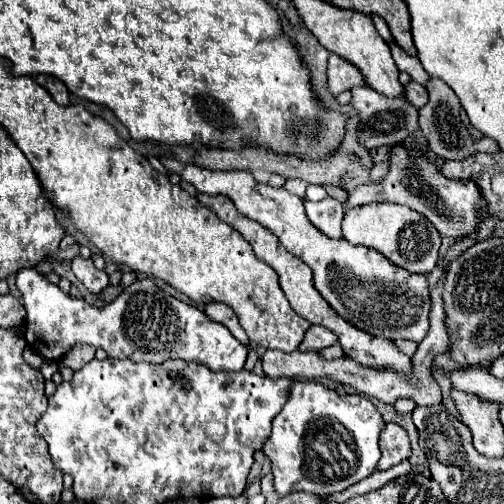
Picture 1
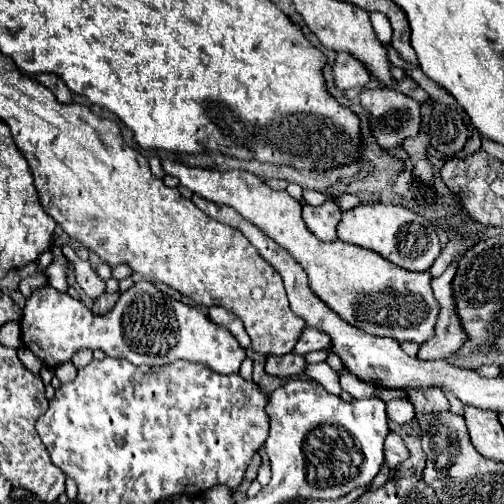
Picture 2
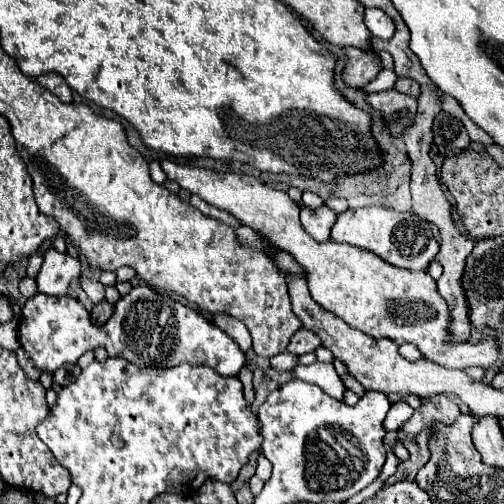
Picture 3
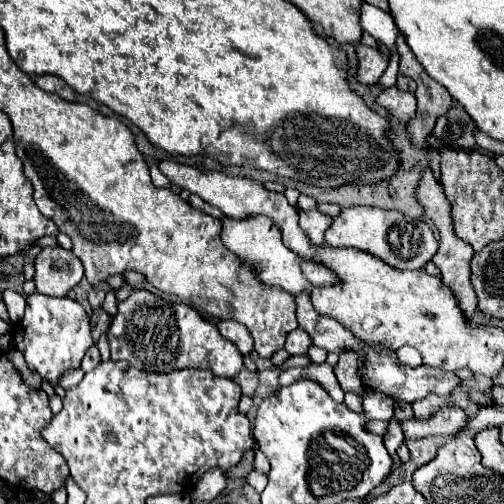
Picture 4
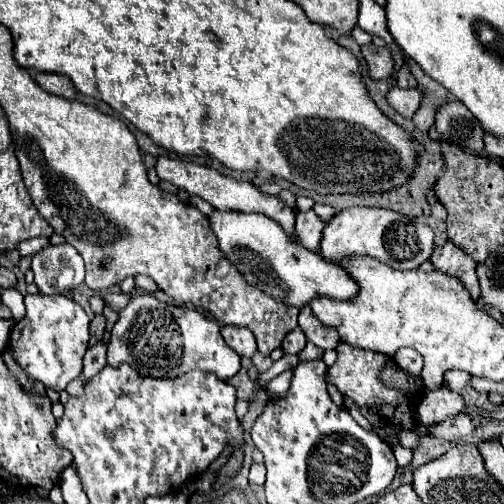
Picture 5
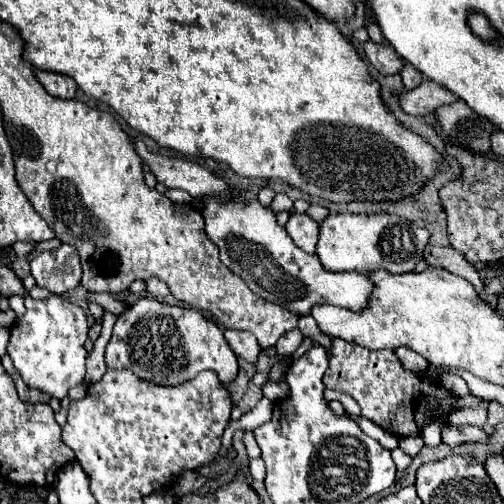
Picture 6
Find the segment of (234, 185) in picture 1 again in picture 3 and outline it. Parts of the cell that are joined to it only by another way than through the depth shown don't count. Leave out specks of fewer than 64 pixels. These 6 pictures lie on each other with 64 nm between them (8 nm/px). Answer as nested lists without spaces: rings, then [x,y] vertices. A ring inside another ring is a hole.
[[[162,160],[160,164],[164,174],[170,180],[176,180],[184,190],[190,190],[220,210],[232,212],[242,224],[256,228],[274,246],[286,250],[304,268],[312,298],[324,306],[324,310],[342,318],[348,326],[374,338],[392,338],[396,344],[412,342],[422,350],[426,360],[442,364],[444,368],[494,368],[498,360],[498,344],[494,338],[484,338],[480,344],[448,344],[448,306],[436,292],[436,282],[426,270],[400,270],[384,262],[374,252],[338,242],[316,242],[300,224],[300,206],[292,202],[286,192],[262,184],[256,176],[236,172],[222,174],[196,166],[190,168],[172,160]]]

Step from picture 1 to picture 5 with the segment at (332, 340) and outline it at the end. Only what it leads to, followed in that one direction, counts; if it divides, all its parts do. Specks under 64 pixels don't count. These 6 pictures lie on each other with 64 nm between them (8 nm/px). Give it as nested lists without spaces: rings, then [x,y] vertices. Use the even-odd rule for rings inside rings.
[[[294,328],[292,332],[288,332],[288,336],[284,338],[284,344],[282,344],[282,350],[286,354],[298,354],[302,352],[306,346],[306,336],[300,328]]]

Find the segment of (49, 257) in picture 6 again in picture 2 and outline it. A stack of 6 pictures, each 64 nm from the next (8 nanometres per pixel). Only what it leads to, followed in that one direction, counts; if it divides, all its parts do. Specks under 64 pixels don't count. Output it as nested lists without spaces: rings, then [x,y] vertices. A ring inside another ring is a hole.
[[[54,246],[52,248],[56,260],[52,262],[52,266],[48,268],[48,278],[50,278],[50,286],[54,286],[56,290],[60,292],[66,292],[68,290],[68,282],[66,282],[66,266],[68,266],[68,260],[64,258],[60,246]]]

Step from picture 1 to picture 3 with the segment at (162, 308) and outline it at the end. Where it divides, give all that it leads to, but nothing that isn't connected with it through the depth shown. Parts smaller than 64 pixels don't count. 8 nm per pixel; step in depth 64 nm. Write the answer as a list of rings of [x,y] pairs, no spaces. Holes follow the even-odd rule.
[[[138,284],[122,296],[104,326],[94,324],[78,300],[70,296],[48,296],[36,292],[22,308],[18,338],[34,364],[50,374],[64,364],[74,364],[86,350],[94,350],[98,346],[104,346],[108,356],[126,358],[136,366],[170,368],[188,362],[210,366],[222,376],[236,376],[246,362],[246,356],[238,344],[206,320],[198,310],[180,302],[174,302],[172,308],[172,300],[168,296],[146,284]]]

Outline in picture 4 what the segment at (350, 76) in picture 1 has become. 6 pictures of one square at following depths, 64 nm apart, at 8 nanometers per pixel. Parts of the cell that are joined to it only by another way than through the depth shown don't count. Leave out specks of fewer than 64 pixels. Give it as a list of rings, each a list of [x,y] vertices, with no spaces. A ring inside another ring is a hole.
[[[356,44],[356,56],[358,56],[356,80],[362,84],[376,84],[388,66],[388,58],[380,54],[380,50],[368,48],[364,44]]]

